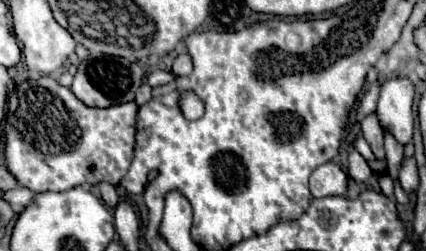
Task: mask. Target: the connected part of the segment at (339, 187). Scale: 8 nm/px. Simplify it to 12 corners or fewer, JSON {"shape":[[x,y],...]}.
{"shape":[[326,162],[310,176],[314,198],[344,196],[346,172]]}

